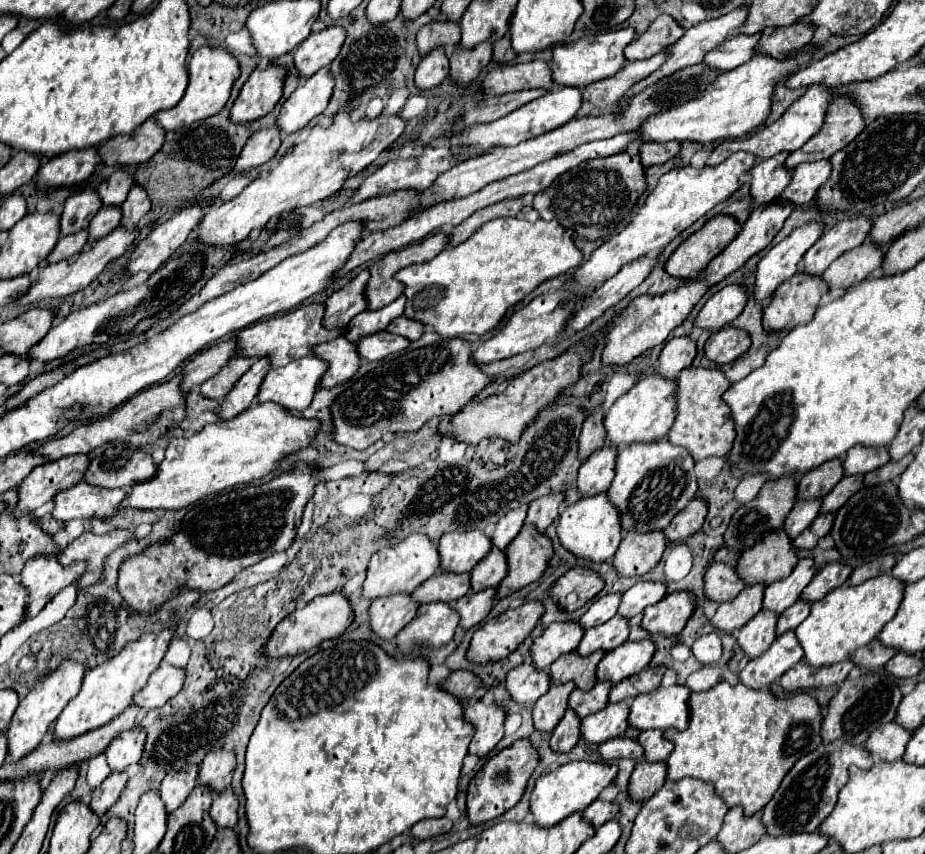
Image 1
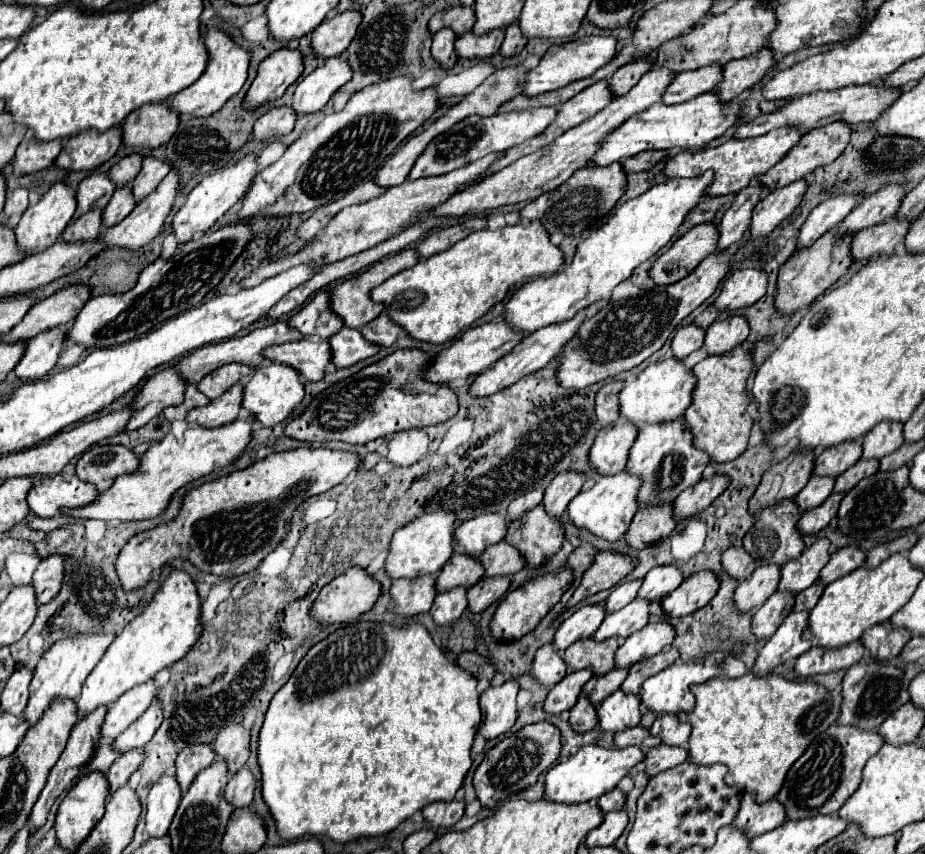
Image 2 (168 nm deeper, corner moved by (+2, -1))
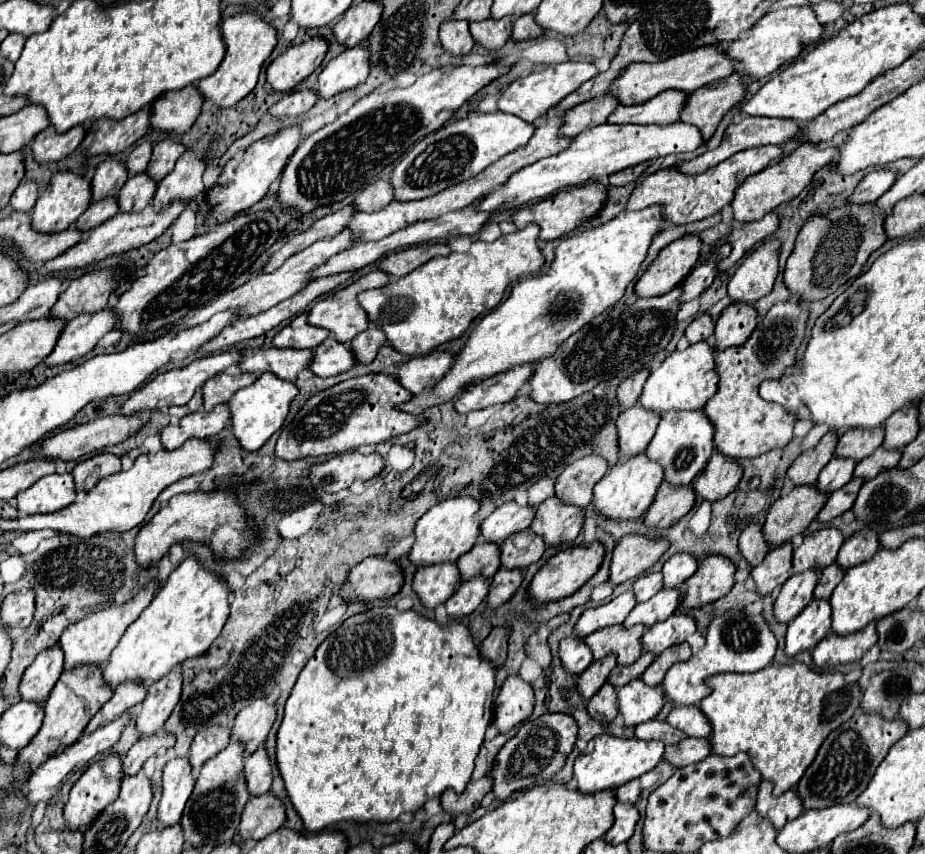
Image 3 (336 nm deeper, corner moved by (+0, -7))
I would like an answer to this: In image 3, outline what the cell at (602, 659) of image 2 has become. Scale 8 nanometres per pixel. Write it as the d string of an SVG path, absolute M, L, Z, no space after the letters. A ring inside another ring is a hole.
M608 626L596 630L594 634L586 636L584 642L592 652L592 662L604 658L604 654L616 654L618 666L630 666L634 660L640 658L640 636L644 634L646 626Z

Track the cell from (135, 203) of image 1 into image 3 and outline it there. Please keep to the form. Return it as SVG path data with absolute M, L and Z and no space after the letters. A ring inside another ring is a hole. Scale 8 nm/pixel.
M162 140L154 146L154 152L152 152L152 158L150 158L150 164L146 168L146 174L154 180L154 182L160 182L166 174L170 174L174 170L174 164L176 160L184 154L184 146L178 144L178 142L172 142L172 140Z

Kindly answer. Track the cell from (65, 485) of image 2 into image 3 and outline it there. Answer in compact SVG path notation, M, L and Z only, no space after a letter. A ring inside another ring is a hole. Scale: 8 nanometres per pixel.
M50 474L16 496L20 516L48 514L76 502L76 486L72 474Z

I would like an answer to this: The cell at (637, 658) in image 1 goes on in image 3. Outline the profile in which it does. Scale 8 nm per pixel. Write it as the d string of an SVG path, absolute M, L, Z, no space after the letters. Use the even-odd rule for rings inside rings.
M676 612L672 614L666 622L660 622L660 624L654 624L650 626L644 636L640 638L640 644L642 644L642 654L646 652L652 652L652 654L662 654L666 648L670 646L676 646L676 644L682 644L686 642L686 638L690 634L696 632L696 622L690 614L684 614L684 612Z

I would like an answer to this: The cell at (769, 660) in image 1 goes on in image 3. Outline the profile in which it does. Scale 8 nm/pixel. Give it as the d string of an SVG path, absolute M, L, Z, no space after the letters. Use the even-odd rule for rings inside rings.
M812 600L800 616L796 616L786 630L786 644L784 644L784 654L788 658L796 656L798 652L812 650L826 634L830 626L830 612L832 608L828 606L828 600L816 602Z

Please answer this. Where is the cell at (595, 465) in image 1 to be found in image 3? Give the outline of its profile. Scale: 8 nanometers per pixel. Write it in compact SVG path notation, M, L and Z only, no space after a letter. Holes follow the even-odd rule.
M634 406L632 410L624 410L618 416L616 430L618 430L620 460L644 452L644 448L652 440L652 434L656 432L658 420L660 414L648 414L648 410L640 410L640 406Z

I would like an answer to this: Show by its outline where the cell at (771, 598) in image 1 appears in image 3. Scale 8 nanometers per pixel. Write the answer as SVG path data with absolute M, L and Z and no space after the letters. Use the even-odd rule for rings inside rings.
M824 528L804 538L802 546L794 550L792 574L806 570L824 570L836 562L836 554L844 542L844 536L836 528Z

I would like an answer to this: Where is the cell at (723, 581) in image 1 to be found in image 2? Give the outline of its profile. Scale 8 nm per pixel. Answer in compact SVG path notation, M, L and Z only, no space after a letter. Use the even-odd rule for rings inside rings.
M730 546L722 556L722 564L726 572L736 580L746 580L756 568L756 562L742 546Z

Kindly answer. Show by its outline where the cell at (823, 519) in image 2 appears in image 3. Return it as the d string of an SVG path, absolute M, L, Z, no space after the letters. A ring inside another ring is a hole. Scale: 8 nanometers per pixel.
M854 478L854 480L850 480L844 488L832 492L832 494L828 496L826 504L822 506L822 510L818 512L816 520L820 520L820 522L832 522L834 518L838 518L838 516L842 516L846 510L850 510L852 504L854 504L854 500L856 500L856 496L858 496L858 490L860 490L862 482L864 482L864 480Z

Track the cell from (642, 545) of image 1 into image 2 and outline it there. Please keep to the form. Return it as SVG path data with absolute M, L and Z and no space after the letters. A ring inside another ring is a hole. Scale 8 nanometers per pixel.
M666 504L666 508L640 508L624 536L634 550L642 550L648 544L660 542L664 536L670 536L674 526L672 504Z

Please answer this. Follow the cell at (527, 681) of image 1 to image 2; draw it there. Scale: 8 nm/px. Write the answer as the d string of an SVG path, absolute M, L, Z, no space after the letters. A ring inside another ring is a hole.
M544 644L532 662L530 674L544 686L554 686L558 684L566 674L566 662L562 660L562 654L554 648L554 644Z

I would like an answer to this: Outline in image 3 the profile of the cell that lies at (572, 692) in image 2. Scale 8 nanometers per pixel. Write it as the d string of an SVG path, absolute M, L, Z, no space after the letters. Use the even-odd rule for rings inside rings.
M608 654L600 662L590 664L584 670L584 674L578 676L578 682L576 682L578 694L582 694L584 700L590 700L602 688L602 684L606 682L606 678L614 666L616 666L616 656L612 656L612 654Z

